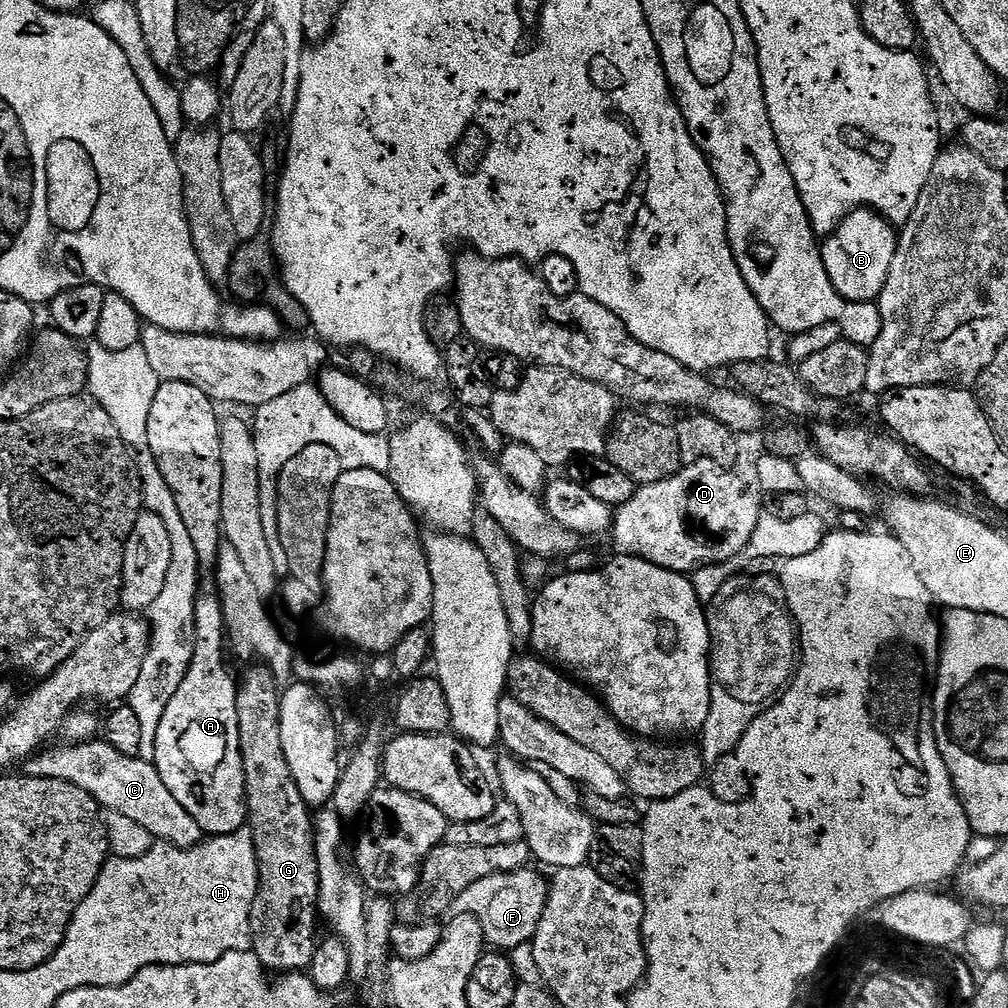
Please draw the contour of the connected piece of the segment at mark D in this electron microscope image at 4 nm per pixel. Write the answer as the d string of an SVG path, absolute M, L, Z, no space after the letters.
M712 460L689 464L662 482L637 487L634 498L615 509L610 529L612 544L617 548L617 553L636 556L659 568L681 574L691 574L698 566L721 564L723 560L737 556L747 546L758 526L762 515L762 500L753 492L742 477L735 476L723 464L715 464Z

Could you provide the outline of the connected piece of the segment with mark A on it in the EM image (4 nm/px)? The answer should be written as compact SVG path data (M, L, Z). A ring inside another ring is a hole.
M163 381L154 394L154 406L150 406L150 418L144 429L150 442L150 450L154 454L154 462L158 462L158 470L162 470L162 478L166 478L166 486L174 490L174 502L178 502L178 511L182 514L182 522L194 541L194 550L198 550L198 562L201 575L200 588L196 591L196 645L192 651L192 661L188 667L186 678L182 678L182 686L178 686L174 698L166 705L166 714L162 714L162 722L158 722L158 738L156 739L156 755L154 763L162 782L166 782L166 790L178 798L182 810L198 822L201 833L209 837L225 836L245 827L248 818L248 802L246 782L244 781L244 763L240 753L238 738L238 706L236 705L237 677L231 676L224 669L224 607L220 601L220 591L216 588L216 571L218 554L222 543L222 450L220 449L221 417L216 417L217 405L198 386L190 386L186 382Z

